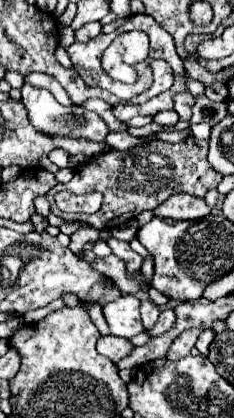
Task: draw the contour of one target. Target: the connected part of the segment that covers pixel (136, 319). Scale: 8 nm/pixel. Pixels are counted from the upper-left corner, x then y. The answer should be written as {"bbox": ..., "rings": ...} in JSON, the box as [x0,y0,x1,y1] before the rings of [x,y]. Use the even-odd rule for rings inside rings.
{"bbox":[103,296,145,338],"rings":[[[123,296],[117,302],[109,302],[109,306],[103,306],[103,314],[113,336],[133,338],[145,332],[139,306],[141,302],[135,296]]]}

